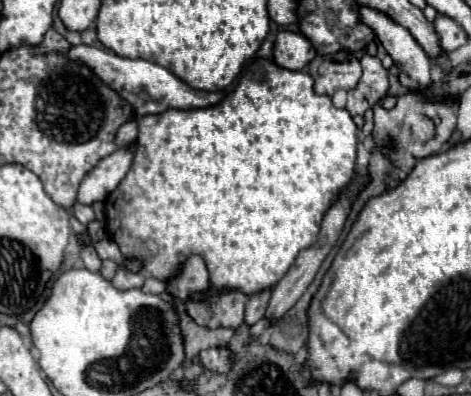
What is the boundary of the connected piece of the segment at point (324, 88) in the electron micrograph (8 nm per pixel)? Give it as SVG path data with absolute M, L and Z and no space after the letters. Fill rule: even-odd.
M336 53L336 55L316 55L310 61L308 71L314 79L314 91L332 95L336 89L354 89L354 85L362 77L362 67L356 55L352 53Z

